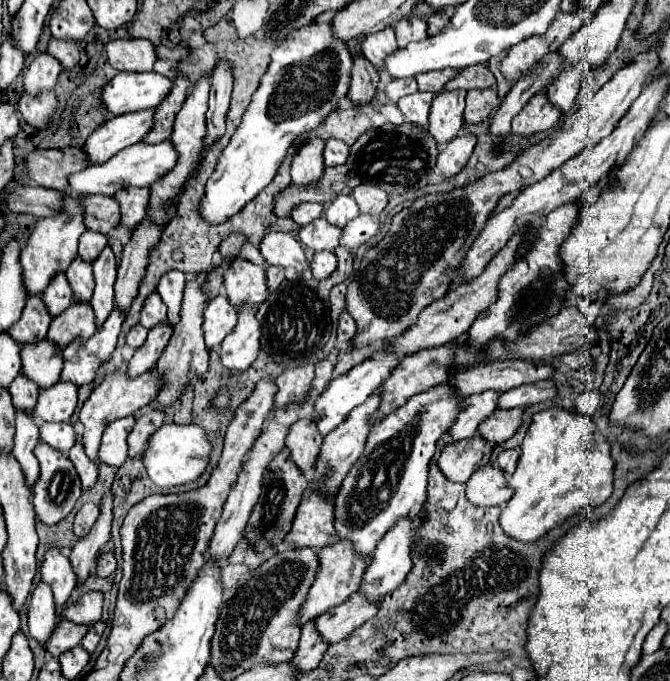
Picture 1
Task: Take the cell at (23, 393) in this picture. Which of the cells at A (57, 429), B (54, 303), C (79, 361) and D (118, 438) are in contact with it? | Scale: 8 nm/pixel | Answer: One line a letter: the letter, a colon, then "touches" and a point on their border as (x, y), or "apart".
A: apart
B: apart
C: apart
D: apart

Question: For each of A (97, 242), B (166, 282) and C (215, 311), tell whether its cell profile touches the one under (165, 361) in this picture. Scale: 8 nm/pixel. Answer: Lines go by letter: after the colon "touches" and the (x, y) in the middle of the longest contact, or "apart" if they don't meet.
A: apart
B: touches (181, 301)
C: touches (201, 325)

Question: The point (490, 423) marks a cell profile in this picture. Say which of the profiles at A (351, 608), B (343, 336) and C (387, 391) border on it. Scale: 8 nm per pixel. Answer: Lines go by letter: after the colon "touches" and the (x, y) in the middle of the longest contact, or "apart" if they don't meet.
A: apart
B: apart
C: apart

